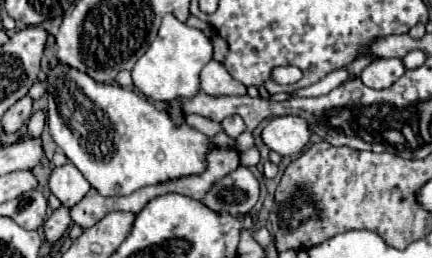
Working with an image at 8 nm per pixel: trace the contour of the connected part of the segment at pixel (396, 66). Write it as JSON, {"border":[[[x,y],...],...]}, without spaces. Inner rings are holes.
{"border":[[[386,58],[386,60],[374,60],[370,62],[362,74],[360,80],[374,90],[382,90],[382,88],[390,88],[390,84],[394,84],[394,80],[398,80],[404,74],[404,62],[402,58]]]}

